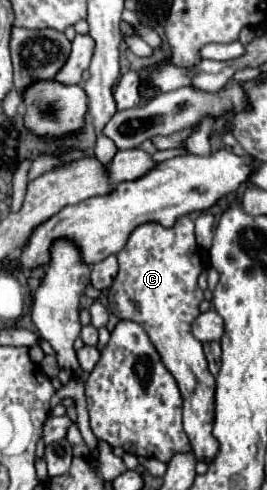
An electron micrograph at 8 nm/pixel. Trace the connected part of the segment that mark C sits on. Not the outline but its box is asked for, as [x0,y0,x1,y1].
[108,217,218,461]

